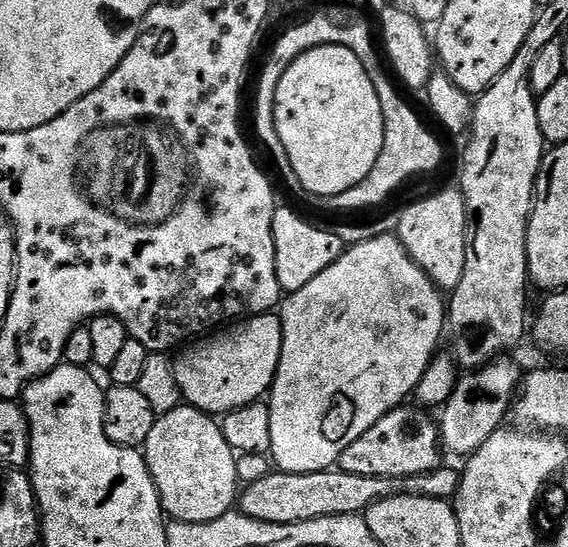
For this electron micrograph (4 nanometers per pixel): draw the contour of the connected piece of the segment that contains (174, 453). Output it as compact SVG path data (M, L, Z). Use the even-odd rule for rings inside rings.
M184 403L174 411L157 416L154 427L142 446L142 452L160 496L160 508L173 522L205 525L233 512L238 501L238 480L235 469L237 454L230 447L230 443L226 443L219 424L209 414Z

